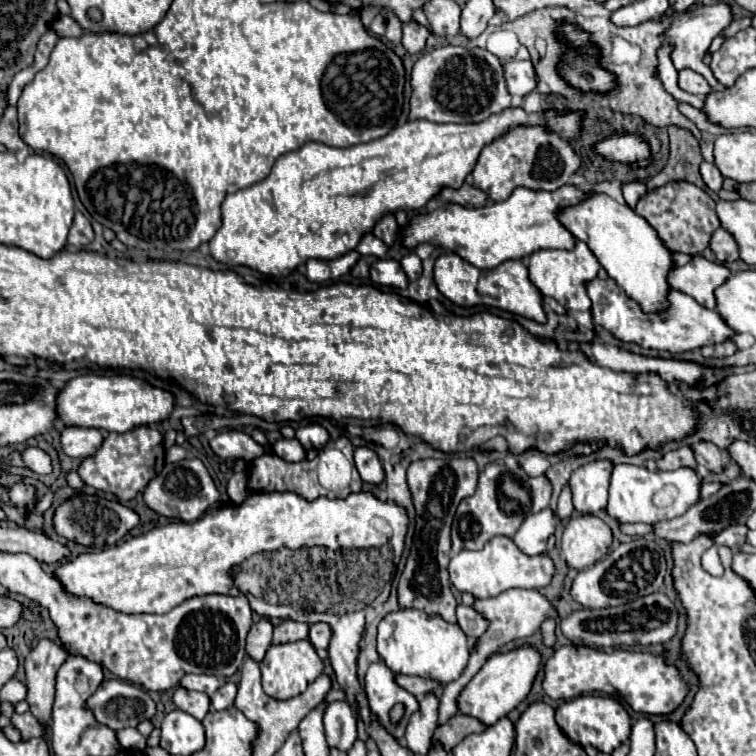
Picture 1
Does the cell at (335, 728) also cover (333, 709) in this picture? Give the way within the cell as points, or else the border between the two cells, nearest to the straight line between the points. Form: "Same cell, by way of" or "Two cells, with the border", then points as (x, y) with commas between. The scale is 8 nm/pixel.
Same cell, by way of (331, 719)

